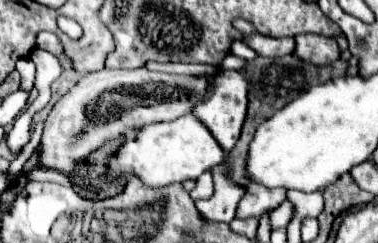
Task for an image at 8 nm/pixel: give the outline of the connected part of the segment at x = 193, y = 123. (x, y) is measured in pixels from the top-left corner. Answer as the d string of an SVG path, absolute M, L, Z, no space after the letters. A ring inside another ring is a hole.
M186 114L172 122L148 124L138 132L136 138L126 138L118 154L110 160L110 174L138 174L146 186L166 186L196 180L202 172L222 164L224 156L226 154L212 132L194 114Z

